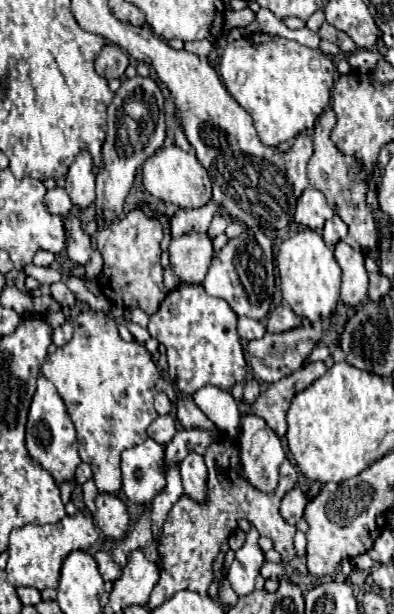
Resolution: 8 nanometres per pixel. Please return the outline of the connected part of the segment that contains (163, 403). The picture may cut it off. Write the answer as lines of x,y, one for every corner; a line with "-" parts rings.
158,393
158,395
156,395
154,407
156,407
158,415
168,415
168,413
172,411
172,403
170,403
170,399
166,397
166,393

